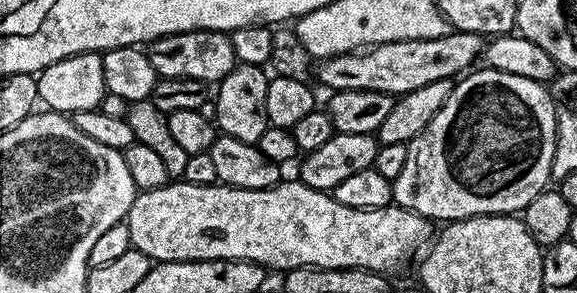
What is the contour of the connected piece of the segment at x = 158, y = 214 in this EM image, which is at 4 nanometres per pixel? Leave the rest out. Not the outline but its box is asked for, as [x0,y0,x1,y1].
[125,181,433,273]

